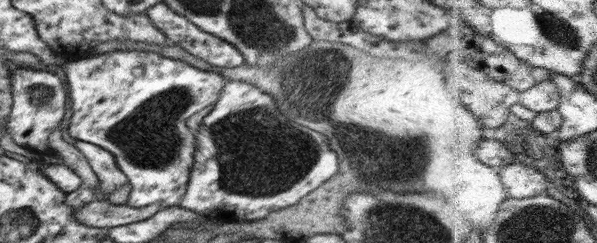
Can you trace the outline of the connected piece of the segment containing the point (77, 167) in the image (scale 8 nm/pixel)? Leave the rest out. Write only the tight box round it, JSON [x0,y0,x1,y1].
[49,125,101,191]

